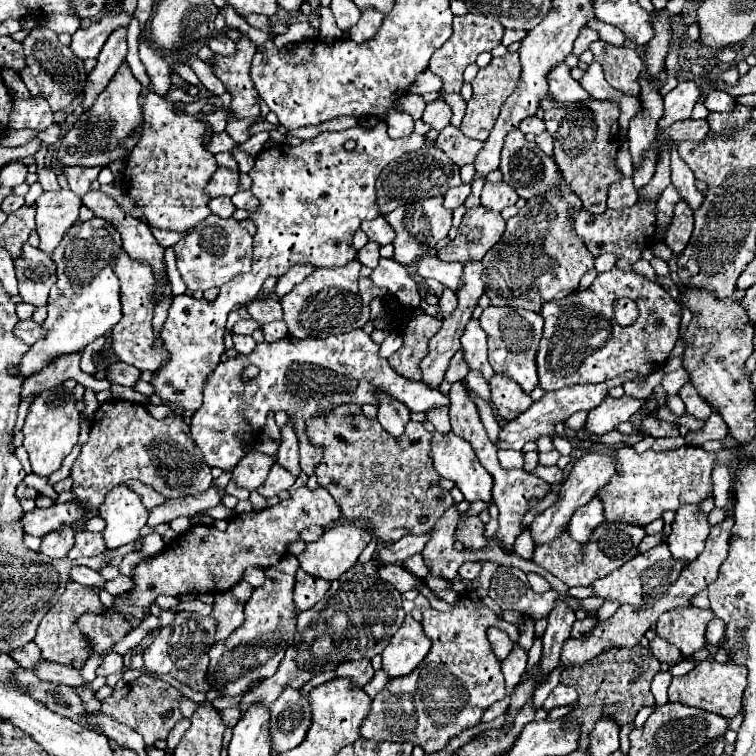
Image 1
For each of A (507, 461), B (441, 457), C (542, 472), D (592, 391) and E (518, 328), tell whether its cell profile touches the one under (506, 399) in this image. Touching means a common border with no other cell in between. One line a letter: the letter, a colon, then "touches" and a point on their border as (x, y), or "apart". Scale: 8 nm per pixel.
A: apart
B: apart
C: apart
D: touches (519, 414)
E: touches (513, 380)

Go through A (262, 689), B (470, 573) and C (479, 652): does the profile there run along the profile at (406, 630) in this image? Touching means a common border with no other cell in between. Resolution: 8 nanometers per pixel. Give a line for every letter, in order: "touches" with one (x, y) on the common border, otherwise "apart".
A: touches (393, 634)
B: apart
C: touches (423, 658)

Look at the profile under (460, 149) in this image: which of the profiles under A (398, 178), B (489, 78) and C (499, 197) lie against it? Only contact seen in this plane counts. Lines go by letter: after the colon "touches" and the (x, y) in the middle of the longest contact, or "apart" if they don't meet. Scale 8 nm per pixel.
A: touches (446, 154)
B: touches (469, 137)
C: apart

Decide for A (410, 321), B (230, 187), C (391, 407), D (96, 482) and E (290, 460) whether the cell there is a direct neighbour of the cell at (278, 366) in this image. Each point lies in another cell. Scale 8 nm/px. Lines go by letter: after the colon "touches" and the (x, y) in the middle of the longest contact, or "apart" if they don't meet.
A: touches (400, 373)
B: apart
C: touches (393, 397)
D: touches (198, 448)
E: touches (298, 443)

